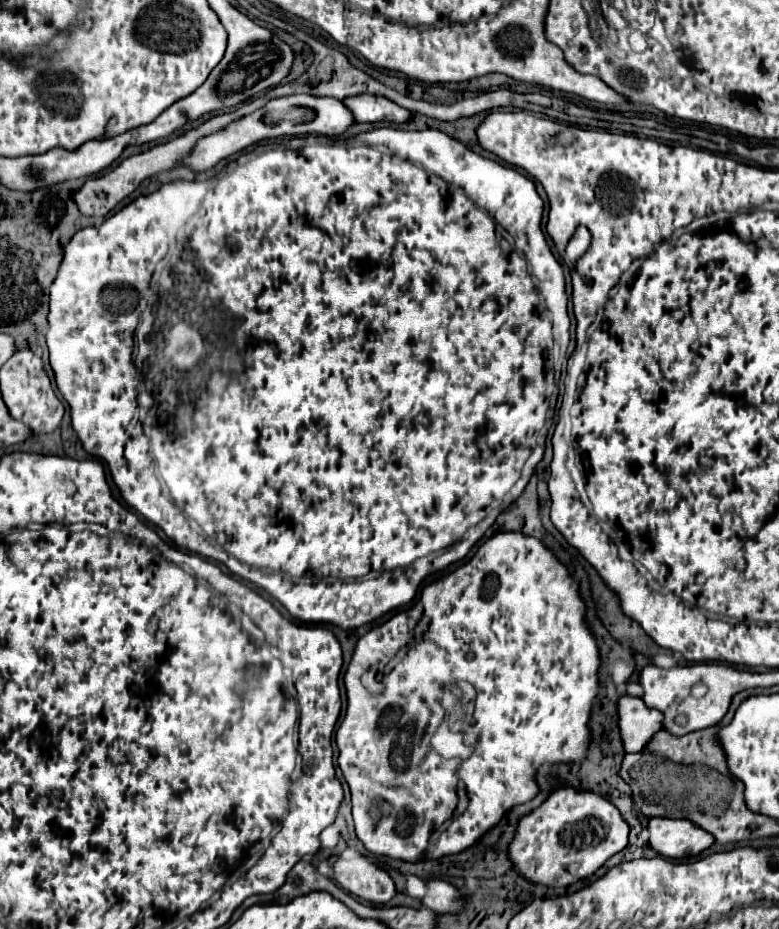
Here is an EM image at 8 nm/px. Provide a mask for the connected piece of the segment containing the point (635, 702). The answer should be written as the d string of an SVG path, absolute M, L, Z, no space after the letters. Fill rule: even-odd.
M620 696L616 708L620 738L626 752L640 752L650 740L650 734L662 730L662 714L648 708L636 696Z

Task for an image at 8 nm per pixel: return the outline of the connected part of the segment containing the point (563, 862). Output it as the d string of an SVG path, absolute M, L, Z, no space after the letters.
M560 786L532 812L520 818L514 840L508 846L508 860L514 870L532 884L566 888L592 876L610 856L628 844L628 824L620 812L602 796Z

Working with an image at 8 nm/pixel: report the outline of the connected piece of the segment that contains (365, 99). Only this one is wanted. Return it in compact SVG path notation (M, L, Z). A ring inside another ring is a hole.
M358 94L344 98L342 104L352 112L356 122L406 122L408 110L372 94Z

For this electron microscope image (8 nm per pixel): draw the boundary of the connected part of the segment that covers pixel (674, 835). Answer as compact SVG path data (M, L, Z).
M652 818L648 822L648 832L648 846L660 856L674 860L698 856L714 842L714 838L704 830L698 830L698 826L670 818Z

